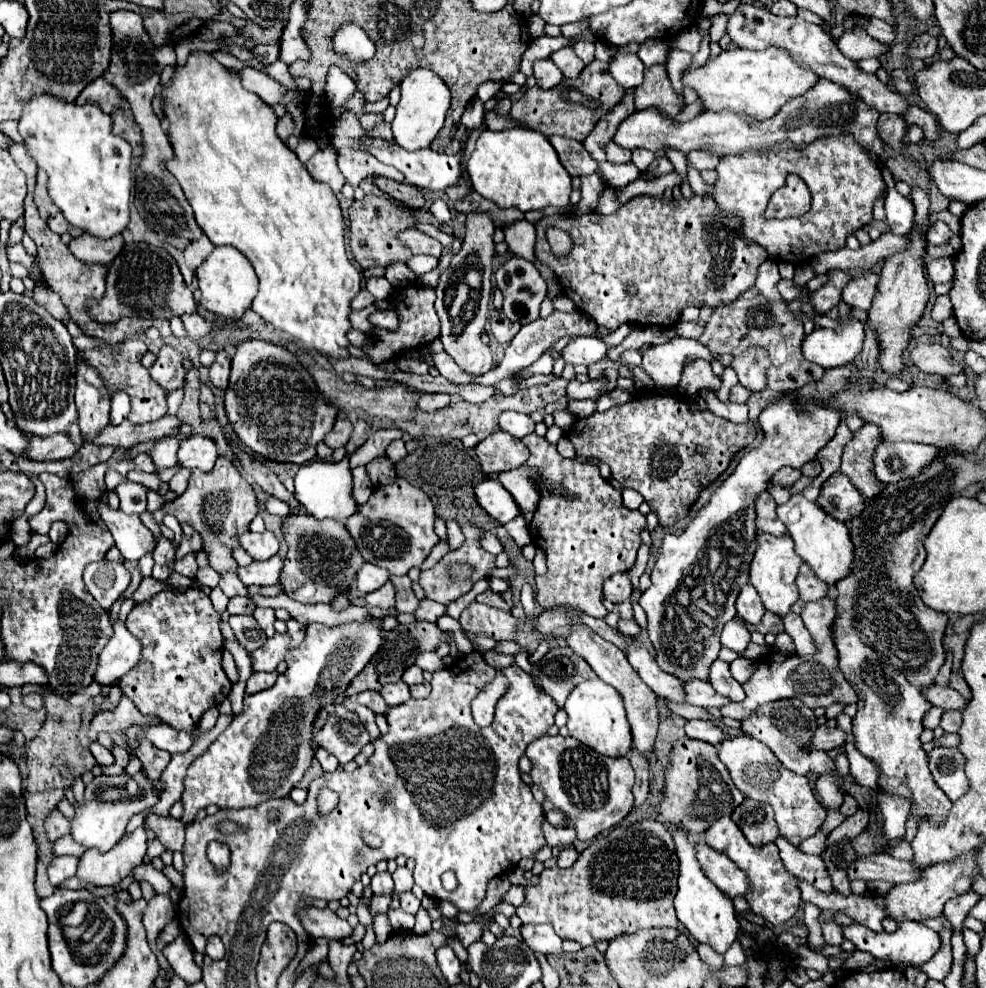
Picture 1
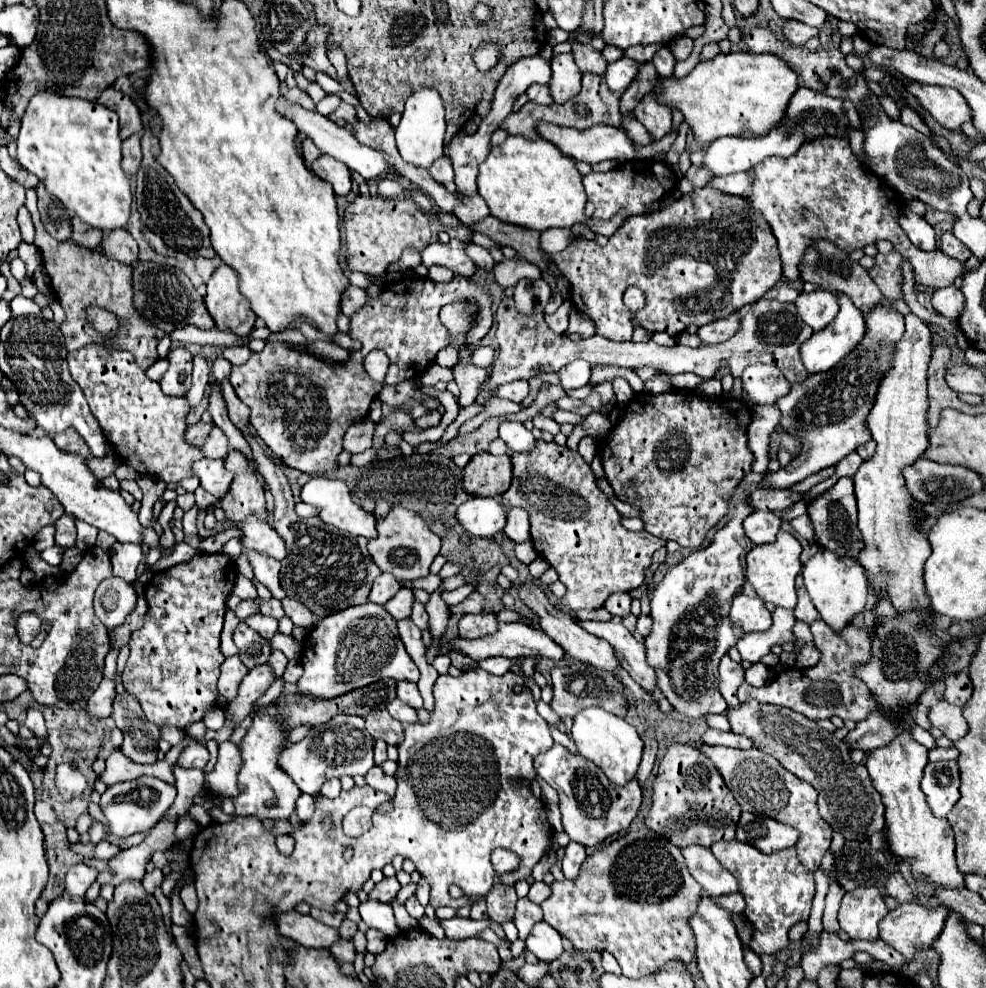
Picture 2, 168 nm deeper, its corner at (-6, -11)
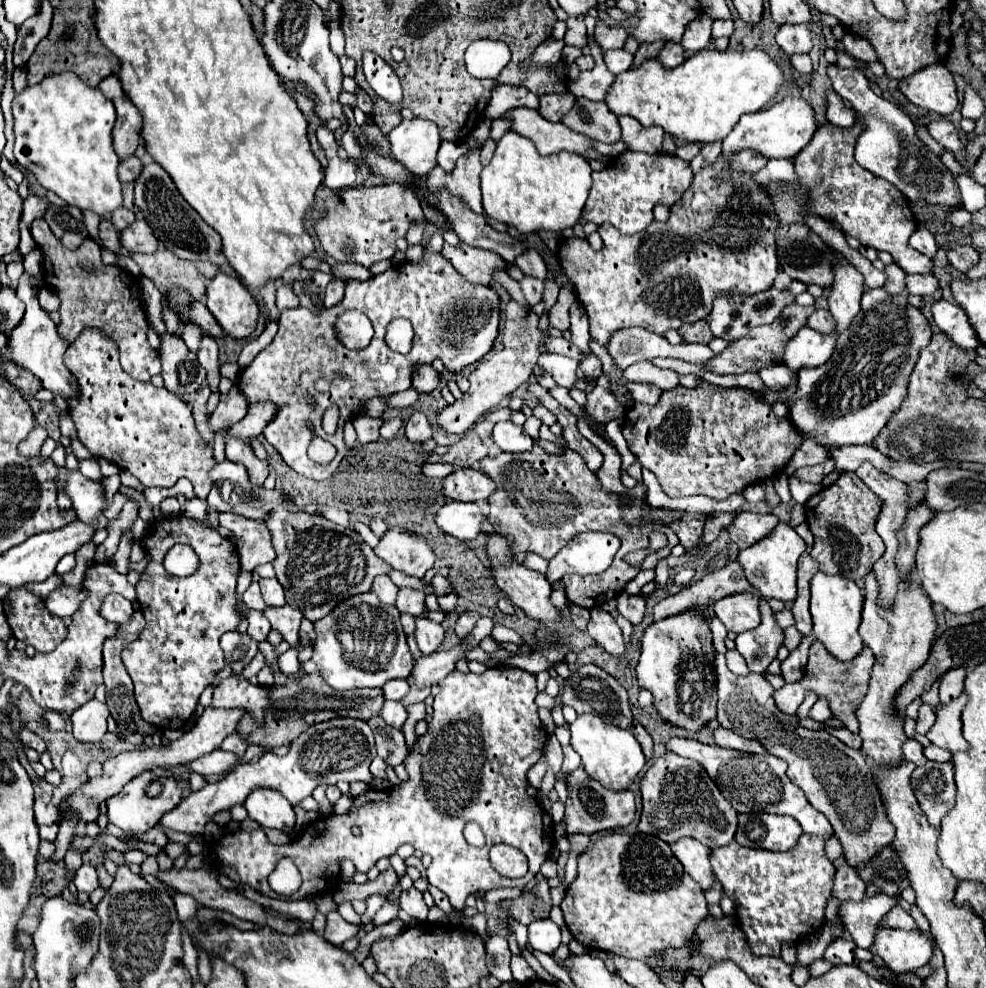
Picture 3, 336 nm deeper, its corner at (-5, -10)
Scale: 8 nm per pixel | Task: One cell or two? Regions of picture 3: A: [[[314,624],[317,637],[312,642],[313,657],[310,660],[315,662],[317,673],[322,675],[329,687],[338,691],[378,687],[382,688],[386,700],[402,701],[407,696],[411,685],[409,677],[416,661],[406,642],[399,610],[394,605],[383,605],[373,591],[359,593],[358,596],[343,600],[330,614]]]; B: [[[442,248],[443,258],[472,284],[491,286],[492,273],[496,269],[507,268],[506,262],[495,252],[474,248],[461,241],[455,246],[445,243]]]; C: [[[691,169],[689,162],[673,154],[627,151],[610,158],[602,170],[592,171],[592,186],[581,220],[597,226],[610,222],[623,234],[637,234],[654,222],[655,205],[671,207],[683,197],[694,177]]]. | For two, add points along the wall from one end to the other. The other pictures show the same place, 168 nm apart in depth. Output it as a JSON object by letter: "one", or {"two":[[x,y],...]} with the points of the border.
{"A":{"two":[[408,679],[390,679],[381,687]]},"B":"one","C":"one"}

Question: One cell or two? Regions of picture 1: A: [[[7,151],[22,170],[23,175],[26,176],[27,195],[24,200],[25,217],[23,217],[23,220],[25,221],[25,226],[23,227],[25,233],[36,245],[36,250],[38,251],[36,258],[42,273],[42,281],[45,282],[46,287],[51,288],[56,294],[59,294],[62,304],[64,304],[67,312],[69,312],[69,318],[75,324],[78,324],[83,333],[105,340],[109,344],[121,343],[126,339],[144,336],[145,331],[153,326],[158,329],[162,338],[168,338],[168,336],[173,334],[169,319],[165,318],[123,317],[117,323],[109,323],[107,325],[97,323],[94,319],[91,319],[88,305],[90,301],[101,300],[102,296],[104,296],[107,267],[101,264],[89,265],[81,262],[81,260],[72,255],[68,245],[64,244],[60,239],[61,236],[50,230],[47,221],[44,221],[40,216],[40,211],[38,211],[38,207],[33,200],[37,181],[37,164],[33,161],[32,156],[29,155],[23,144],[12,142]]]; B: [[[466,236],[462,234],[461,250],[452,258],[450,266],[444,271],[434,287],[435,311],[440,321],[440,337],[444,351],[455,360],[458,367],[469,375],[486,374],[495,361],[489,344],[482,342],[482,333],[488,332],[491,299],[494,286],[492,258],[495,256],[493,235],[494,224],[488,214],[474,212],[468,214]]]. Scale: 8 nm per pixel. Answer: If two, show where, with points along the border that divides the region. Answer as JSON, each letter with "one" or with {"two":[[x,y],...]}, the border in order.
{"A":"one","B":"one"}

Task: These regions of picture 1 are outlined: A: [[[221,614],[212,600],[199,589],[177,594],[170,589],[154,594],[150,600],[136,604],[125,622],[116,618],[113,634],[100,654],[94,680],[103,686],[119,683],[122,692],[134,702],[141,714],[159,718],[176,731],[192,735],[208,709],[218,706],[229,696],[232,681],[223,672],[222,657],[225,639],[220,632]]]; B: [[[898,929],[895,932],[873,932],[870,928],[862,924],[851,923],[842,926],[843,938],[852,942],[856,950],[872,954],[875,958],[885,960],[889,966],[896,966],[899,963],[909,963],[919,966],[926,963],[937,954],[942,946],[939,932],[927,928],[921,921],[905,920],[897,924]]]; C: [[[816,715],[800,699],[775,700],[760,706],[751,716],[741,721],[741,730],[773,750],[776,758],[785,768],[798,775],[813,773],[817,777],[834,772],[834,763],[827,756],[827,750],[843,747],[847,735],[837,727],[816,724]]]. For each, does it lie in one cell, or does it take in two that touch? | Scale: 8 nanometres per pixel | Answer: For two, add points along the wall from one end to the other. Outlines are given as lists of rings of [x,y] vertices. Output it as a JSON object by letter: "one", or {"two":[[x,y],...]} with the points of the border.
{"A":{"two":[[125,622],[127,629],[141,642],[141,651],[137,662],[117,682]]},"B":"one","C":{"two":[[818,725],[811,735],[808,747],[825,751]]}}

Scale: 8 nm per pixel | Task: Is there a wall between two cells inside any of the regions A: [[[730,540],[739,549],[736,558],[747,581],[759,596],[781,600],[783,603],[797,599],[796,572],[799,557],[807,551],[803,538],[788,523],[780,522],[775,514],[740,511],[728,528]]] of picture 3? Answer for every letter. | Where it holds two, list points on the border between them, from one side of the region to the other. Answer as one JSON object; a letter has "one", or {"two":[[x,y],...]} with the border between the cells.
{"A":{"two":[[780,523],[771,533],[739,551]]}}

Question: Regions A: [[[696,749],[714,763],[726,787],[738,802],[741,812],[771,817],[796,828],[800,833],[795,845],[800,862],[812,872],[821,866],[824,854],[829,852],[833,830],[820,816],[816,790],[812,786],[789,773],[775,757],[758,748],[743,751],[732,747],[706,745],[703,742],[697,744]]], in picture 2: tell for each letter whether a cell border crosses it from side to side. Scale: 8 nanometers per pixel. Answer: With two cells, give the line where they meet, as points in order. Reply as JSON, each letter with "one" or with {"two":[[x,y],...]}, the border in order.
{"A":"one"}

